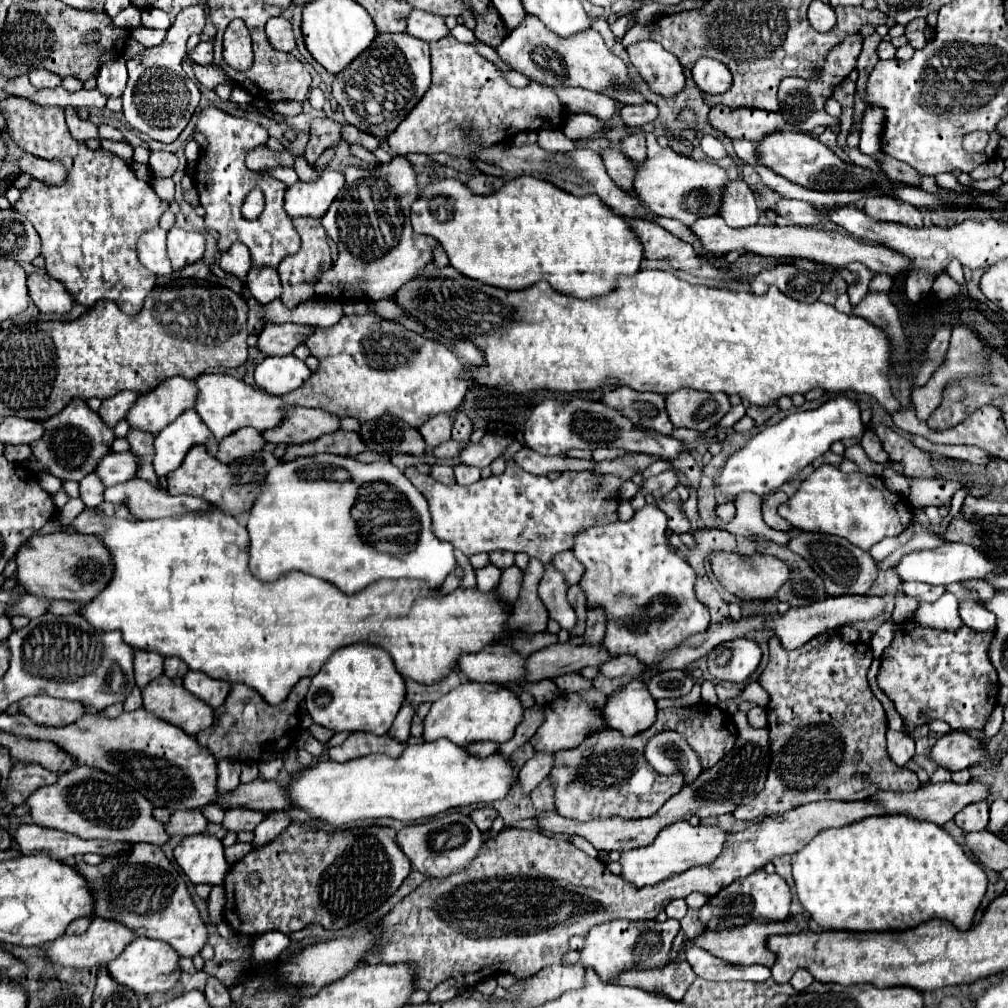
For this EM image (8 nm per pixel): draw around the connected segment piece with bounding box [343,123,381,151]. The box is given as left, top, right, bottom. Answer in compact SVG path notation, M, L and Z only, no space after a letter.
M343 123L343 139L351 145L361 145L367 151L379 149L379 141L381 141L381 139L373 139L373 135L369 135L365 131L359 131L357 127L353 127L349 123Z

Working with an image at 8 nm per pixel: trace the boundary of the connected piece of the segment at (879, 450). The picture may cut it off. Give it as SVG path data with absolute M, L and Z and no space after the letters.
M870 429L865 431L860 445L871 461L882 464L888 461L888 455L883 450L881 442Z

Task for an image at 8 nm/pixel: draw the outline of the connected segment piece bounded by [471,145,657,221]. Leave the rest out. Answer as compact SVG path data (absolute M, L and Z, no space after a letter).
M493 145L493 147L477 147L477 153L473 153L471 157L477 167L487 173L487 175L497 175L497 177L537 177L537 179L545 179L549 183L553 183L555 187L575 195L575 197L585 197L585 195L597 195L603 203L607 203L613 211L617 211L619 215L625 217L639 217L639 219L647 219L651 221L653 217L657 217L653 211L649 211L649 207L645 207L641 203L641 197L633 191L627 193L623 191L607 173L603 157L591 149L577 149L573 153L547 153L543 151L539 145L523 145L523 147L503 147L503 145Z

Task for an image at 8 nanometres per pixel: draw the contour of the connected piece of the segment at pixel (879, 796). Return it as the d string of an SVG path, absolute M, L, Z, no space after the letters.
M929 783L929 785L923 785L919 787L917 791L907 791L907 793L893 793L893 791L877 791L875 795L869 797L869 801L877 803L883 807L885 815L895 815L895 813L901 813L901 815L907 815L907 817L913 817L917 821L931 821L935 825L945 825L947 821L953 819L953 815L957 811L961 811L965 805L969 803L977 803L977 801L983 801L987 797L987 787L981 785L981 783L963 783L963 785L957 785L957 783Z

